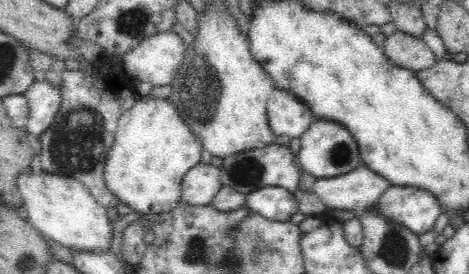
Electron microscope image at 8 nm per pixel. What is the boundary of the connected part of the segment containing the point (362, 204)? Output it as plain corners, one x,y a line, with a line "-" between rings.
365,163
345,174
331,178
318,178
311,192
327,208
355,210
362,213
379,200
389,188
390,182
384,176
373,172

